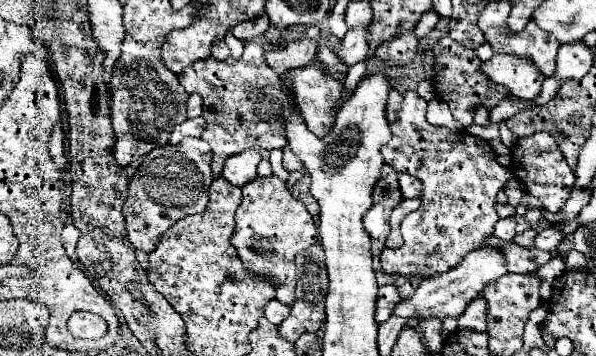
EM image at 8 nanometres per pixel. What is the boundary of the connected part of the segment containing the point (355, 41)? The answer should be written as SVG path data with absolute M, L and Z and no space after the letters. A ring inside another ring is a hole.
M347 31L333 51L347 67L363 61L367 55L367 31Z

